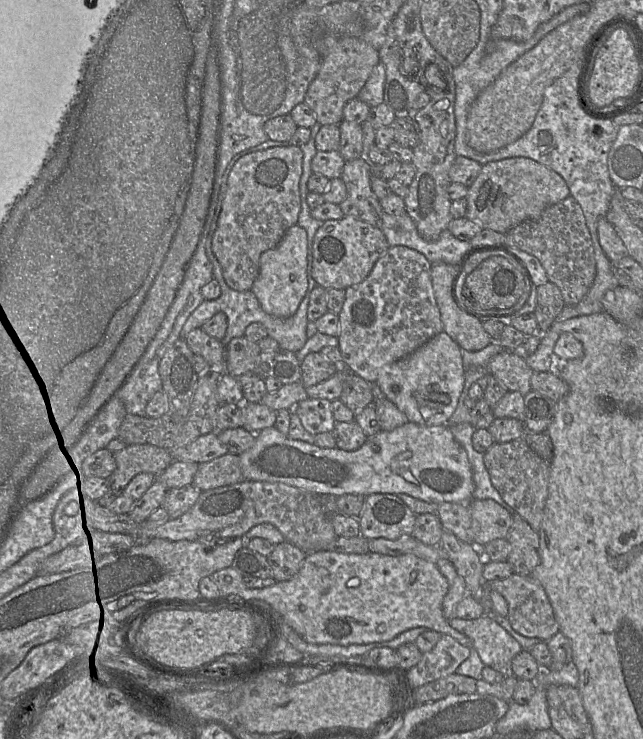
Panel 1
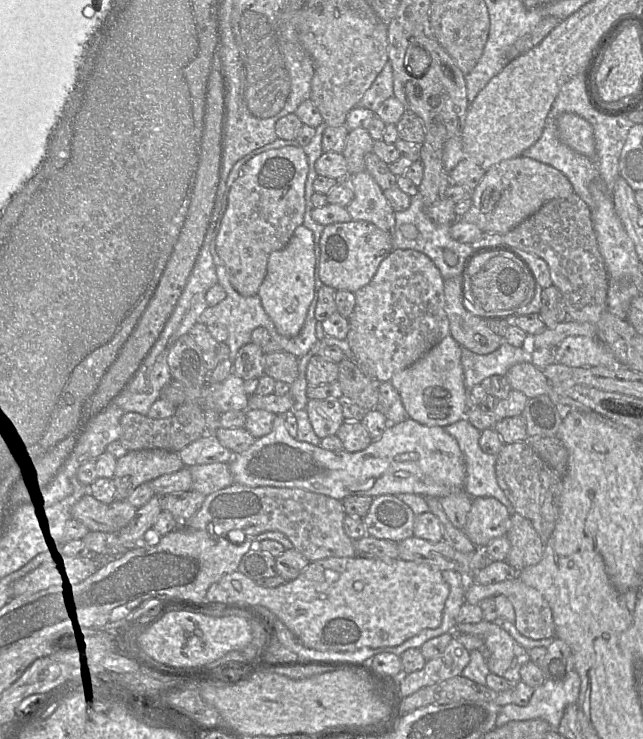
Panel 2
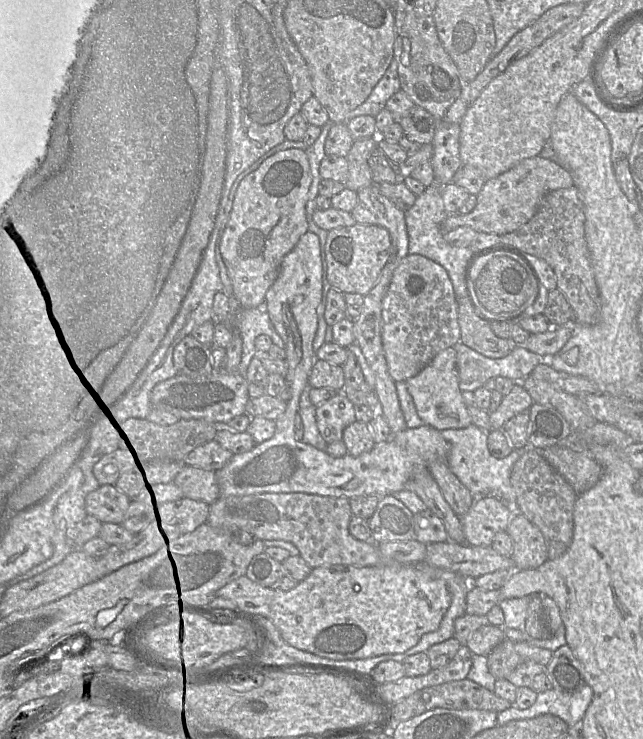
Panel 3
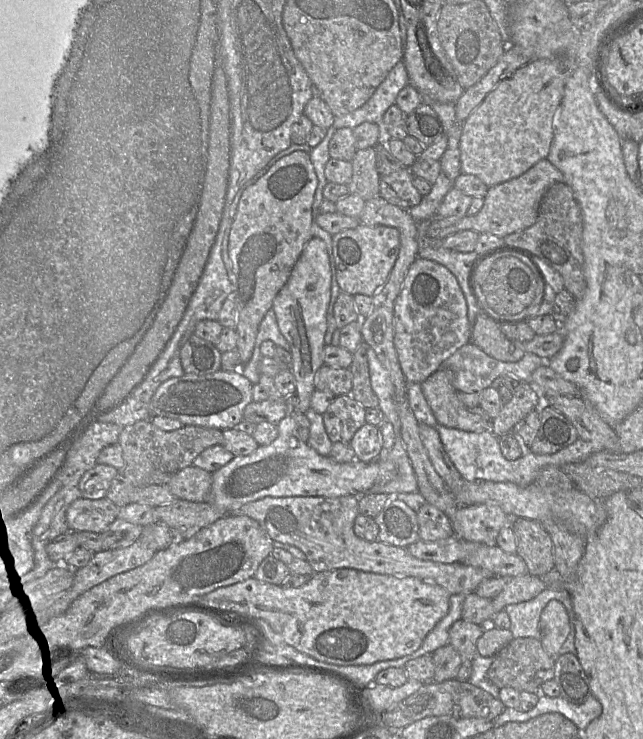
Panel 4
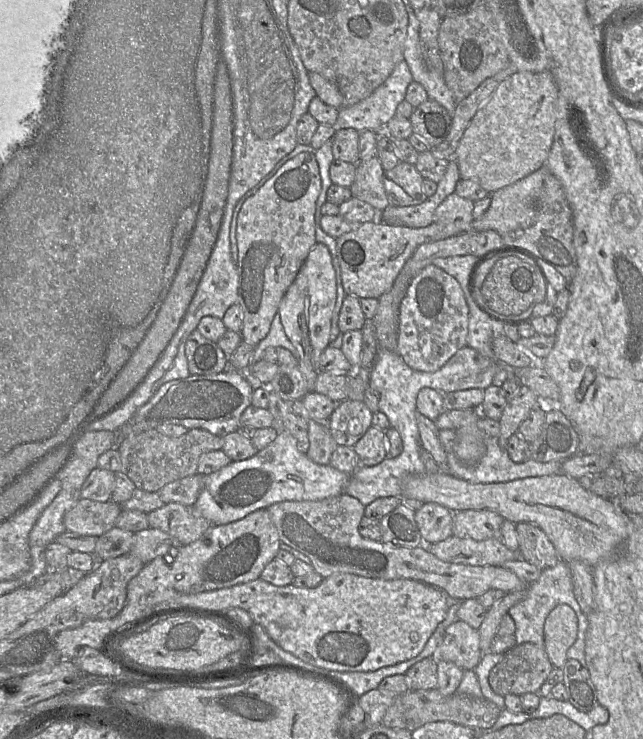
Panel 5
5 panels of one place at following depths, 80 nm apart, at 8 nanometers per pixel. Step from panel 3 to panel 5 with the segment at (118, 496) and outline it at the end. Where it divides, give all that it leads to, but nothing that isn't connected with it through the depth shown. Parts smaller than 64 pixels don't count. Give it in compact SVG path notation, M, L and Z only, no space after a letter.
M80 498L64 517L66 531L100 537L115 526L121 506L109 500L97 502Z

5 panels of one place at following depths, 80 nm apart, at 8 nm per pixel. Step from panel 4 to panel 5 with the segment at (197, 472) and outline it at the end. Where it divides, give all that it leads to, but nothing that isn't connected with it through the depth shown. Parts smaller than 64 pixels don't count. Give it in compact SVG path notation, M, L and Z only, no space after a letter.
M194 475L170 482L157 493L164 504L180 503L193 507L203 486L203 476Z

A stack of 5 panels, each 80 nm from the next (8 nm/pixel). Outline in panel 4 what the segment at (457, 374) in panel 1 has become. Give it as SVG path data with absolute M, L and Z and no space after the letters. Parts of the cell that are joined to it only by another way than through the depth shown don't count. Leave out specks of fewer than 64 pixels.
M440 368L421 382L421 389L439 425L468 432L485 432L492 430L492 419L483 419L472 413L457 397L453 386L452 371Z

